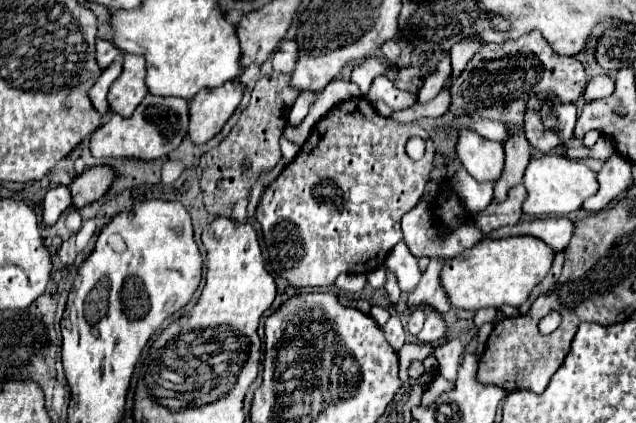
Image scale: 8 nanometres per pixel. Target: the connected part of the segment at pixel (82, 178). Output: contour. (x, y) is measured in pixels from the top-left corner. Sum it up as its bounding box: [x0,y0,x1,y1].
[68,168,114,208]

